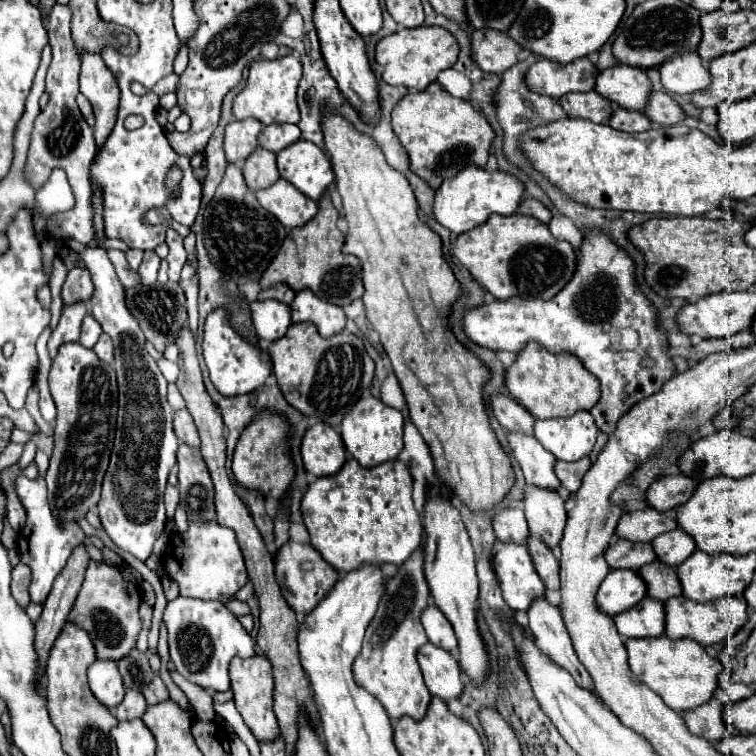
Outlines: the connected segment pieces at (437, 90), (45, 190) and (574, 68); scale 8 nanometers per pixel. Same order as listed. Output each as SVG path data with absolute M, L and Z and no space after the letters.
M438 83L428 85L424 91L410 91L392 111L392 127L410 155L414 173L434 189L470 163L484 167L496 137L486 117L478 113L470 101L452 97Z
M54 169L44 187L35 193L33 222L38 236L40 238L45 236L46 217L58 211L68 211L72 209L72 205L74 195L66 181L66 173L62 169Z
M588 57L568 65L538 59L526 73L526 85L534 93L560 99L570 91L592 91L596 85L596 75L598 69Z

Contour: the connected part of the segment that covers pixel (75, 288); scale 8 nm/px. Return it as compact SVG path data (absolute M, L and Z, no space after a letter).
M76 267L68 271L68 277L62 287L62 299L64 303L78 303L78 301L90 301L94 293L94 283L90 277L90 271L86 267Z

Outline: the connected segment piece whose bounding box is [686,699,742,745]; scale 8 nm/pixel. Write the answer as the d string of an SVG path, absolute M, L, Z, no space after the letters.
M718 699L698 707L698 709L692 709L686 713L686 725L688 729L694 733L694 735L702 735L706 737L706 741L710 743L718 743L722 741L722 737L726 733L732 733L732 735L742 735L738 729L732 729L726 719L724 719L724 709L726 705Z

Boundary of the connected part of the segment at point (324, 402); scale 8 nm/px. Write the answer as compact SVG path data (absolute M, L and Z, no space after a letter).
M292 323L284 337L268 345L268 353L274 361L274 375L278 387L290 405L300 409L304 415L322 419L334 429L340 427L342 419L354 403L370 395L370 383L374 377L374 361L364 349L360 337L342 331L324 339L312 323Z

